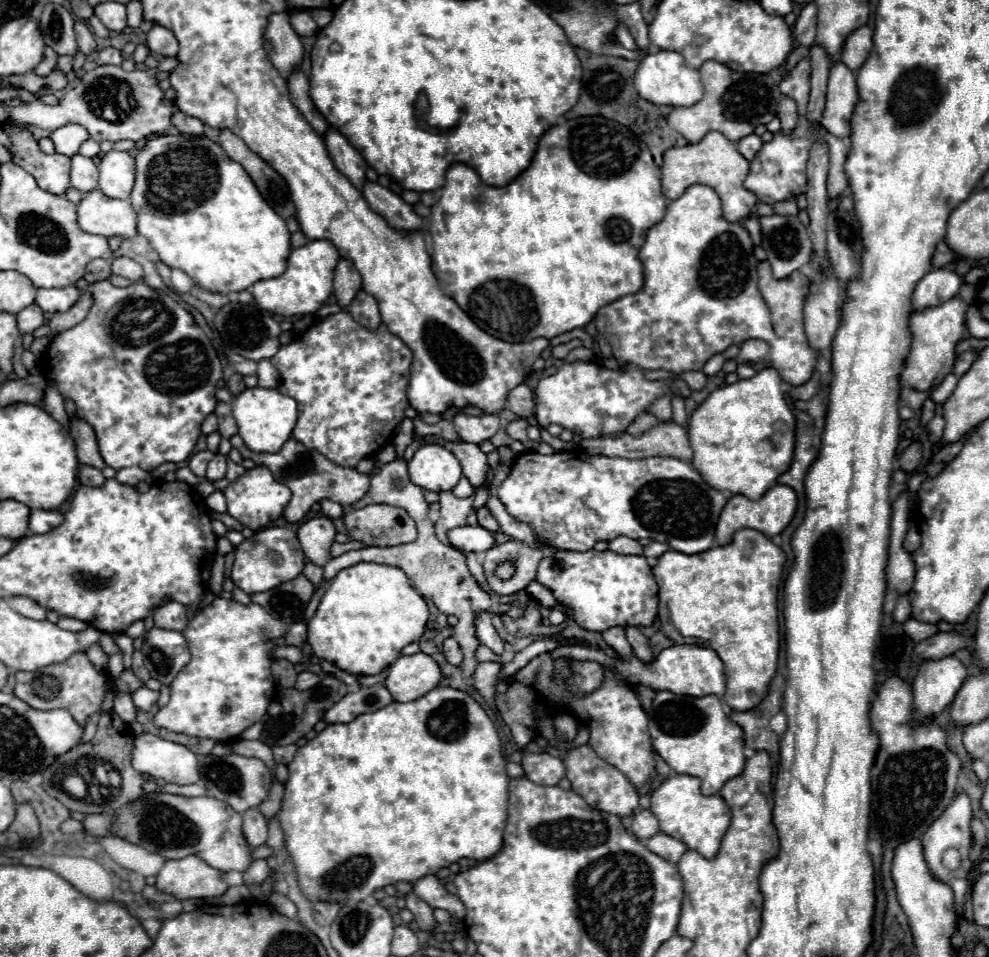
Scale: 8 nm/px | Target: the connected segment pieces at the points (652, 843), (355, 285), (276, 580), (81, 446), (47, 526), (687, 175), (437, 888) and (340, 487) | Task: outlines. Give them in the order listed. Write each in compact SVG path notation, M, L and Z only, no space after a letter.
M656 833L656 835L652 835L652 837L646 841L646 847L648 847L652 853L664 857L664 859L670 861L670 863L678 863L680 857L684 855L684 851L688 849L682 841L670 837L670 835L666 835L666 833Z
M340 259L336 265L336 275L334 275L334 297L336 301L346 307L354 295L362 287L362 277L356 271L354 263L350 259Z
M266 527L256 531L250 539L240 543L234 549L234 565L232 565L232 581L236 587L246 591L248 595L274 589L284 581L292 581L304 569L304 553L300 549L296 533L288 527Z
M72 417L68 421L70 425L70 435L76 441L76 451L78 451L78 461L82 465L90 465L96 469L104 469L104 459L98 451L98 443L96 443L96 433L94 429L80 417Z
M42 509L32 511L28 531L30 533L48 533L56 525L60 525L62 519L64 519L64 515L60 511L42 511Z
M710 131L704 135L702 141L686 147L672 147L664 153L664 165L662 165L662 191L668 199L680 197L690 185L702 183L712 187L720 201L726 221L742 221L754 211L756 195L744 187L744 179L748 175L750 163L738 153L736 145L728 141L722 133Z
M428 875L414 883L414 893L424 899L432 909L446 909L450 915L464 919L464 905L456 895L450 895L438 881L438 877Z
M232 435L230 443L232 443L234 449L238 449L242 453L244 459L252 459L256 465L266 465L280 483L284 483L284 485L288 485L292 489L292 499L290 499L290 503L284 509L284 519L290 521L290 523L302 521L302 517L308 513L308 509L314 503L322 501L322 499L332 499L332 501L336 501L336 503L340 503L344 507L352 505L358 499L362 499L364 493L370 487L370 475L362 475L356 469L340 467L340 465L328 461L318 451L308 449L306 445L302 445L296 439L288 439L278 453L256 453L256 451L250 451L244 445L244 441L240 439L240 435Z

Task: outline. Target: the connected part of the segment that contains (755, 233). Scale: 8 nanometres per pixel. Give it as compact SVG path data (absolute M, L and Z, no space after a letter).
M752 215L752 217L744 219L742 223L744 223L746 231L750 233L750 237L752 237L754 245L760 245L760 223L758 223L758 217L756 217L756 215Z

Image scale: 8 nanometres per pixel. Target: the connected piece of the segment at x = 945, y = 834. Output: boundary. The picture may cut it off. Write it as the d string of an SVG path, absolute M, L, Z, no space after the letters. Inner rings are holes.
M956 793L956 797L952 799L952 803L944 809L944 813L932 821L932 825L926 829L926 833L922 835L922 845L924 845L924 857L928 861L928 867L932 869L934 877L938 877L940 881L944 881L946 885L952 887L954 891L954 907L958 911L962 911L962 905L964 905L964 893L966 893L966 887L968 887L968 881L966 881L966 875L972 867L972 861L968 857L968 851L970 851L970 841L972 841L972 833L970 833L970 819L972 819L972 807L970 807L970 797L966 793ZM948 849L956 849L960 853L960 863L956 869L948 869L944 865L944 853Z

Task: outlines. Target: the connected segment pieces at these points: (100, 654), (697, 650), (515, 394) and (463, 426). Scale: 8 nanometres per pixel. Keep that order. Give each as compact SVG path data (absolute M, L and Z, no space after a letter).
M100 643L92 645L92 649L86 649L86 655L88 655L88 659L92 661L92 665L94 665L96 669L106 669L106 663L108 663L108 655L102 651Z
M616 625L612 629L604 631L604 641L614 647L624 661L616 661L606 657L600 651L582 647L582 645L566 645L566 647L558 647L554 649L554 657L572 657L576 661L598 661L604 663L608 667L612 667L618 673L618 681L620 683L632 683L632 685L646 685L652 687L656 691L672 691L676 695L692 695L692 697L704 697L704 695L718 695L722 697L726 691L726 675L724 675L724 665L722 659L718 657L718 653L712 647L704 647L704 645L672 645L668 649L664 649L660 655L656 655L654 663L644 665L634 653L630 643L626 641L624 635L624 627Z
M526 383L516 385L510 393L508 393L508 403L506 407L510 411L514 411L518 417L530 417L534 413L534 393Z
M456 415L454 417L454 427L456 427L456 433L458 433L460 441L480 445L482 441L496 435L500 423L498 423L498 415L480 415L480 417Z

